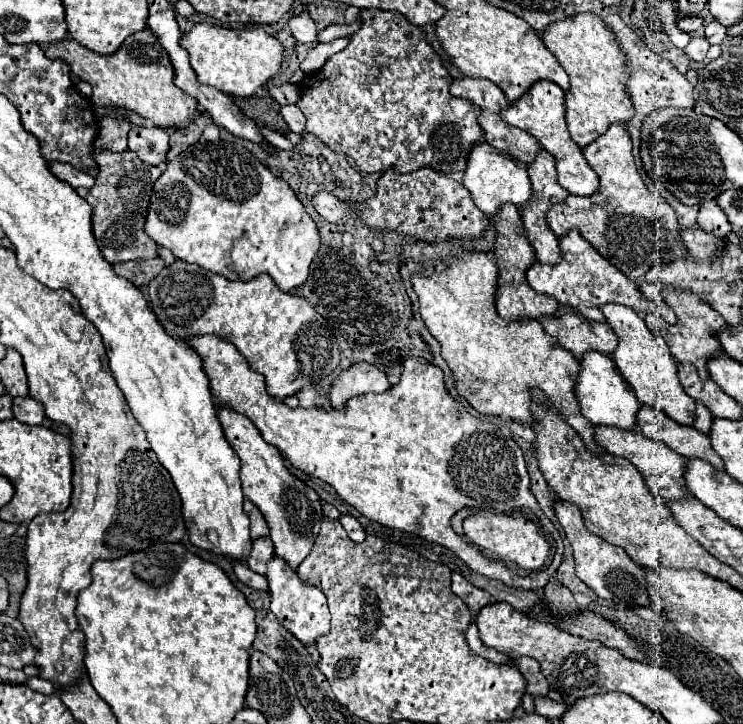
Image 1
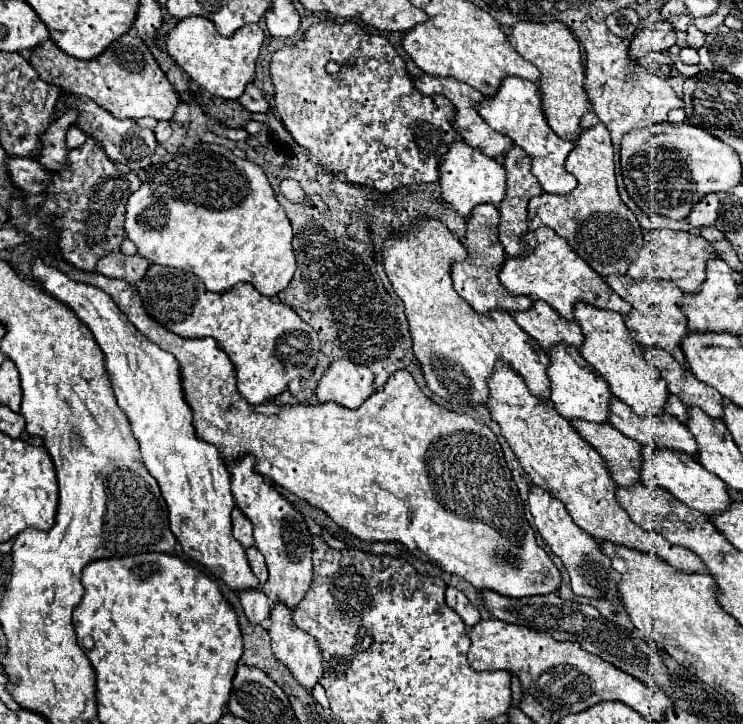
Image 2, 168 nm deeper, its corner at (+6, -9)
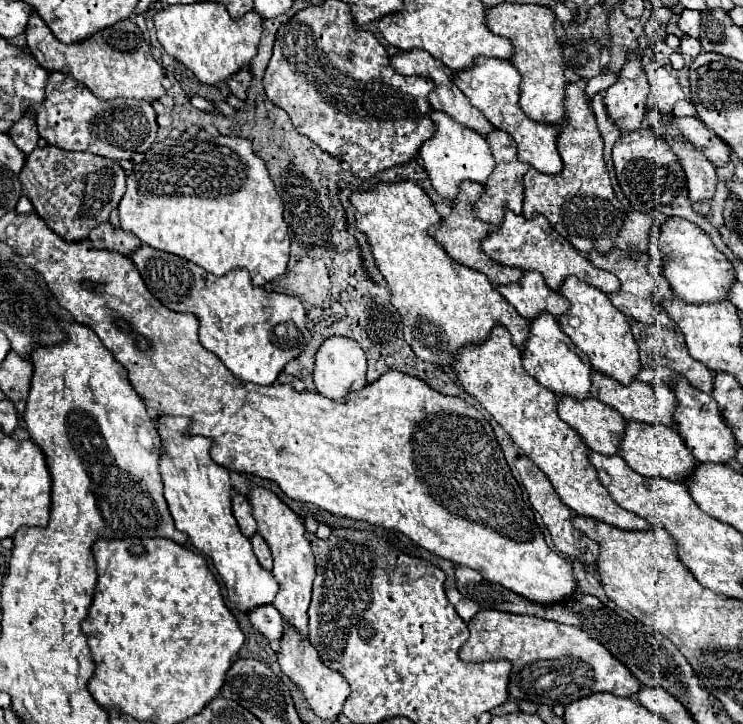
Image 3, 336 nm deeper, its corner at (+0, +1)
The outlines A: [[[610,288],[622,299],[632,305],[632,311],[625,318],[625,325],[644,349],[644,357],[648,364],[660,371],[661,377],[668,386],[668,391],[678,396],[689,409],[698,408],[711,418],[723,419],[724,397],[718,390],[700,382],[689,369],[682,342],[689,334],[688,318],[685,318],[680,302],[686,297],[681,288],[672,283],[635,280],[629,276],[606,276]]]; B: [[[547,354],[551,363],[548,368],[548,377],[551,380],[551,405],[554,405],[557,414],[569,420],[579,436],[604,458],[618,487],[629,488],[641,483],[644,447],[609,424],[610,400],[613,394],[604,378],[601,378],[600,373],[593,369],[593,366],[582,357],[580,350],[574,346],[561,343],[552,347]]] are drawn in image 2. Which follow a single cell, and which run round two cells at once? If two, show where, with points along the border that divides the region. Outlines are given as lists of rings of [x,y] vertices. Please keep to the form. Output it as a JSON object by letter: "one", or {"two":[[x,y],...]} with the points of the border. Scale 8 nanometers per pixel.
{"A":{"two":[[644,349],[649,347],[664,349],[681,365],[688,367]]},"B":{"two":[[571,422],[578,418],[598,423],[608,423]]}}

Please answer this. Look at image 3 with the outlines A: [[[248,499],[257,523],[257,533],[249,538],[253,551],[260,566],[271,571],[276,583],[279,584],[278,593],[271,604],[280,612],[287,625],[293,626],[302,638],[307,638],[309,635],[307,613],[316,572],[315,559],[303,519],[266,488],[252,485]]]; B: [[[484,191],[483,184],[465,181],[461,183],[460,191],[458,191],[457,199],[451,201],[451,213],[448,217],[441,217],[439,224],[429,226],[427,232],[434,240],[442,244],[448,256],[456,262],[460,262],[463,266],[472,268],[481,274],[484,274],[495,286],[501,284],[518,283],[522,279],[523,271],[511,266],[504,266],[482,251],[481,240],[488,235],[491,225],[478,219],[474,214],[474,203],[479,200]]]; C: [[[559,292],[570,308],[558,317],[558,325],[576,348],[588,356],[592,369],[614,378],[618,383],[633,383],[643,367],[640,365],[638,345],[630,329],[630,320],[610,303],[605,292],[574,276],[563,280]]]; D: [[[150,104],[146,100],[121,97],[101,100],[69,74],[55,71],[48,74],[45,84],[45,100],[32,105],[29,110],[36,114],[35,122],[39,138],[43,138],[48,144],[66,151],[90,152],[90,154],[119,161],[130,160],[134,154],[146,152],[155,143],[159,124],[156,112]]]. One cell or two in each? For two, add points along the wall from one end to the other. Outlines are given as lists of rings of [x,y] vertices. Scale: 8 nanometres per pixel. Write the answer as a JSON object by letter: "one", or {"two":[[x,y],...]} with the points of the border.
{"A":{"two":[[256,533],[261,536],[269,547],[272,559],[271,570]]},"B":"one","C":"one","D":"one"}

